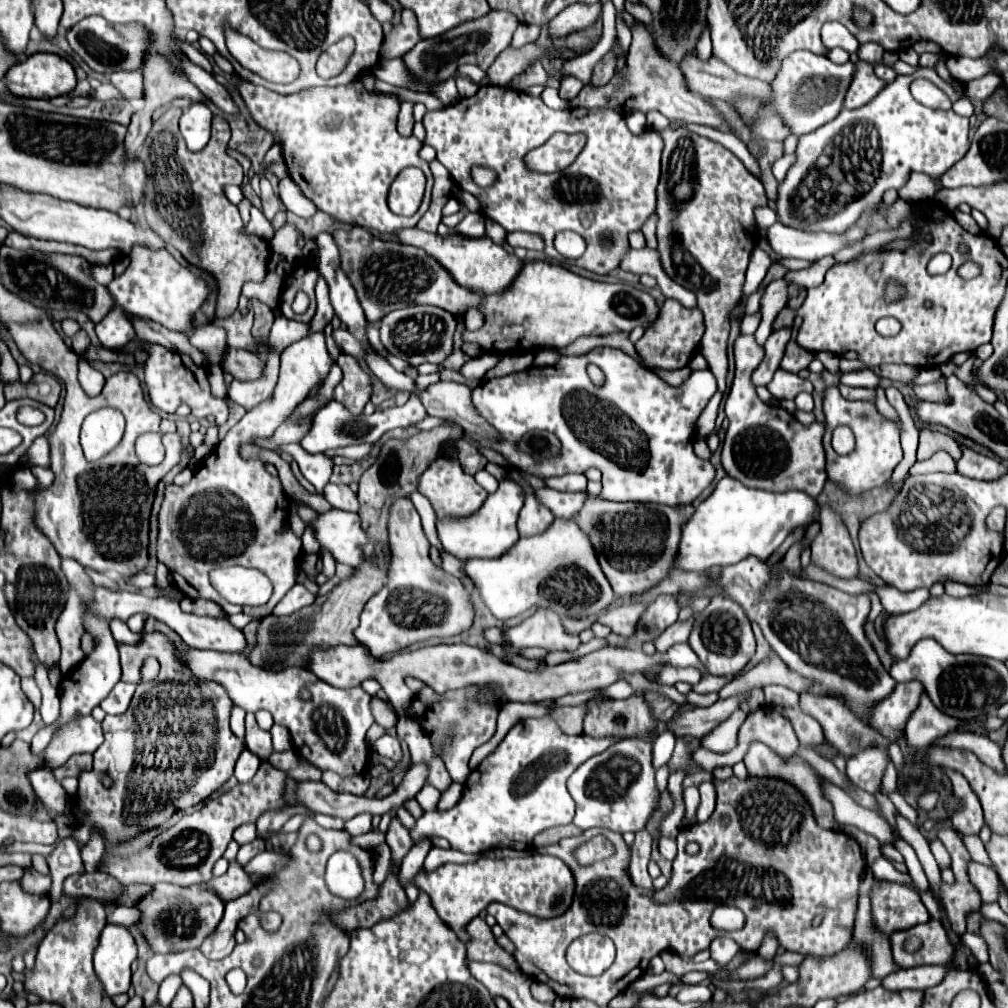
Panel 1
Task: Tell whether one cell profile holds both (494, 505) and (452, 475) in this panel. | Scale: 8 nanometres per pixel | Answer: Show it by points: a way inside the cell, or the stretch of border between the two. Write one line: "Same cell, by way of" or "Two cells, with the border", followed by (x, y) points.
Two cells, with the border (437, 520), (443, 520), (447, 516), (461, 518), (472, 516), (482, 507), (489, 494)

